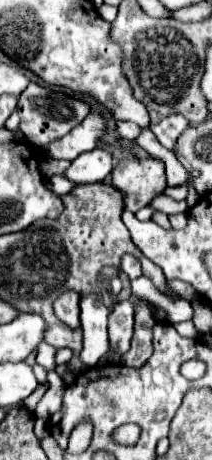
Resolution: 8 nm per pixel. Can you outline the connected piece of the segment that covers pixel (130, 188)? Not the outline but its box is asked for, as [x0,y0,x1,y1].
[111,159,165,211]

